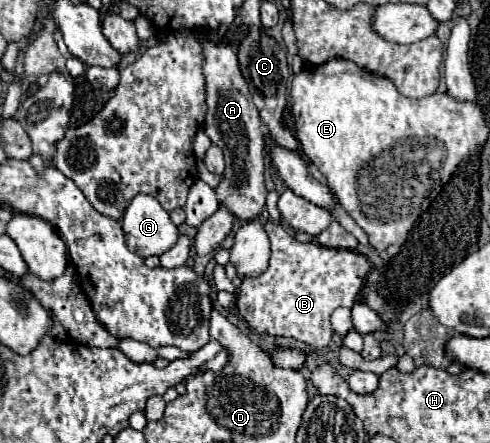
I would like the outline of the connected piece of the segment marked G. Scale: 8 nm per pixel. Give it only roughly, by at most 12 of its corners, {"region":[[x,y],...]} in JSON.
{"region":[[131,199],[121,225],[127,247],[159,257],[179,229],[157,199]]}

